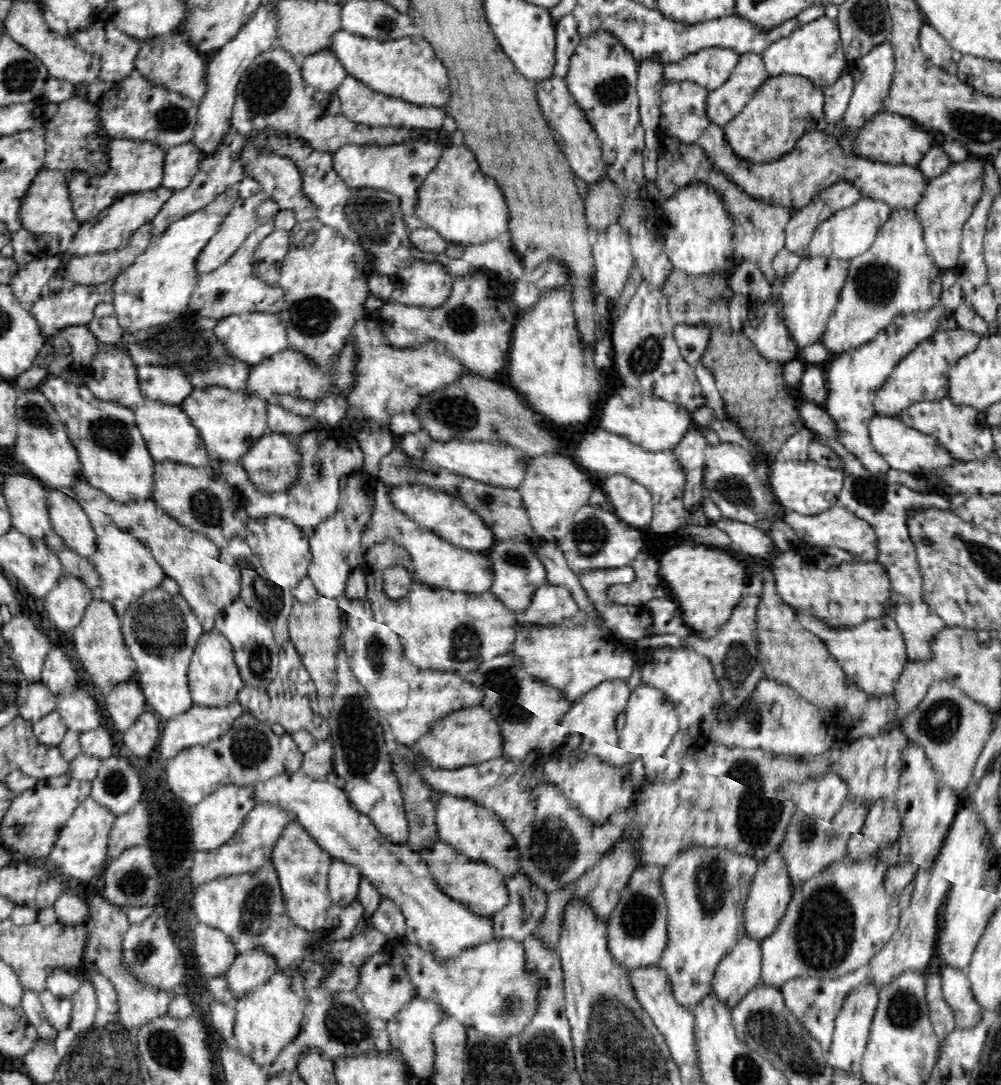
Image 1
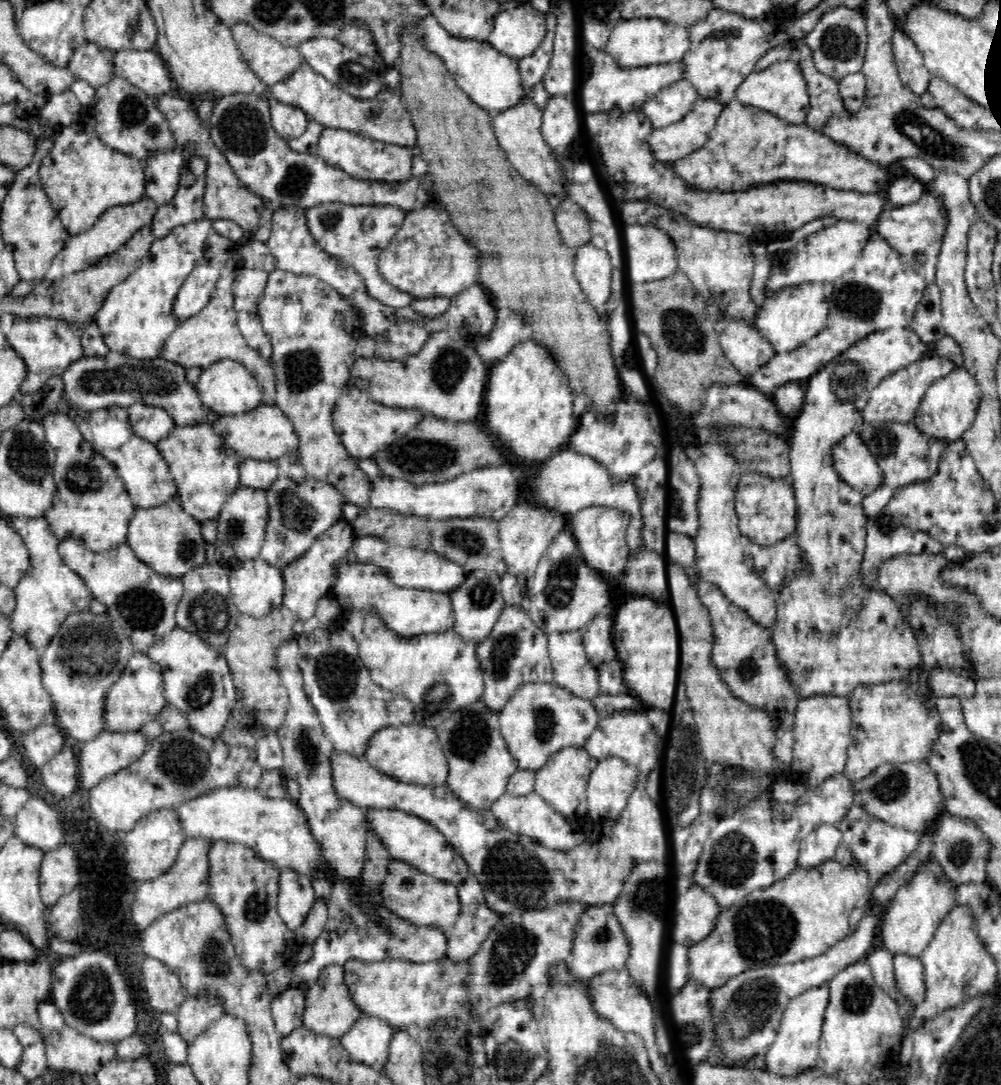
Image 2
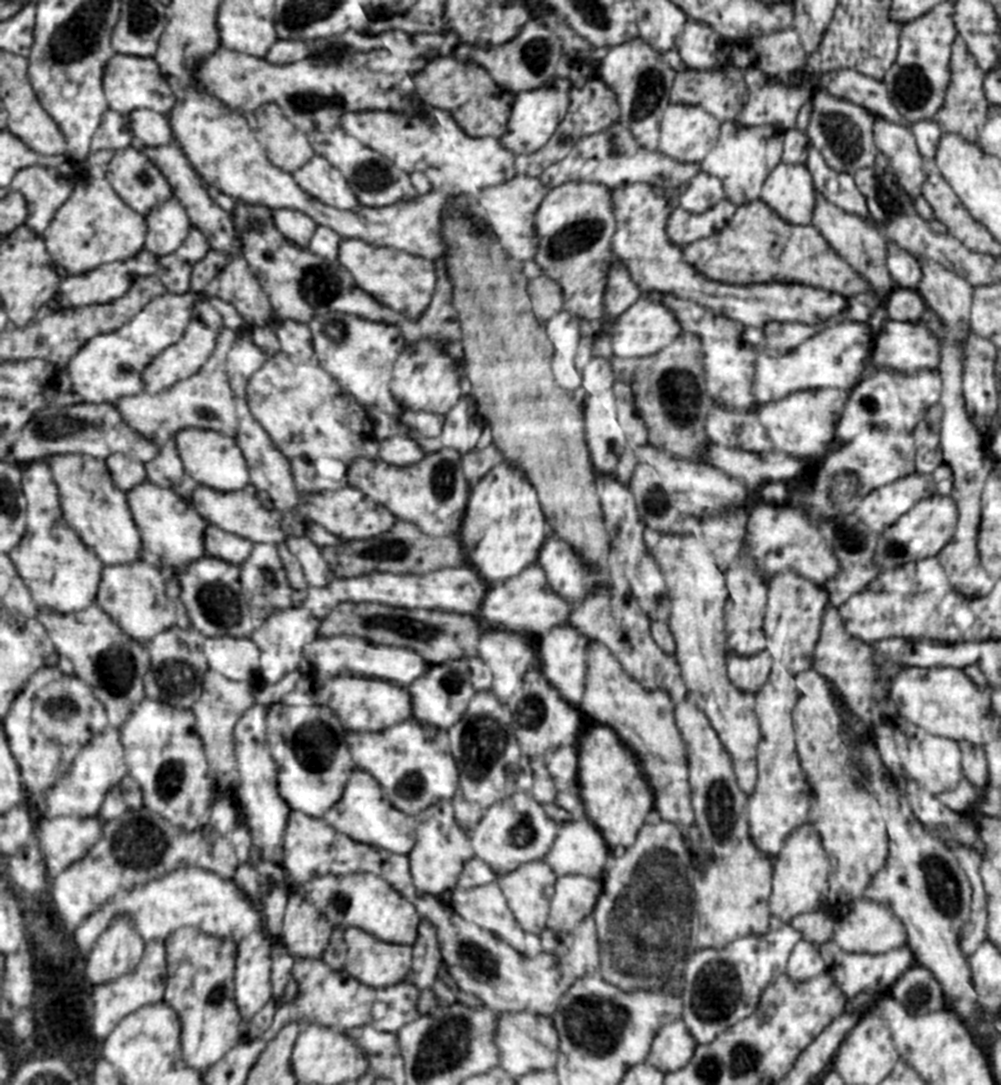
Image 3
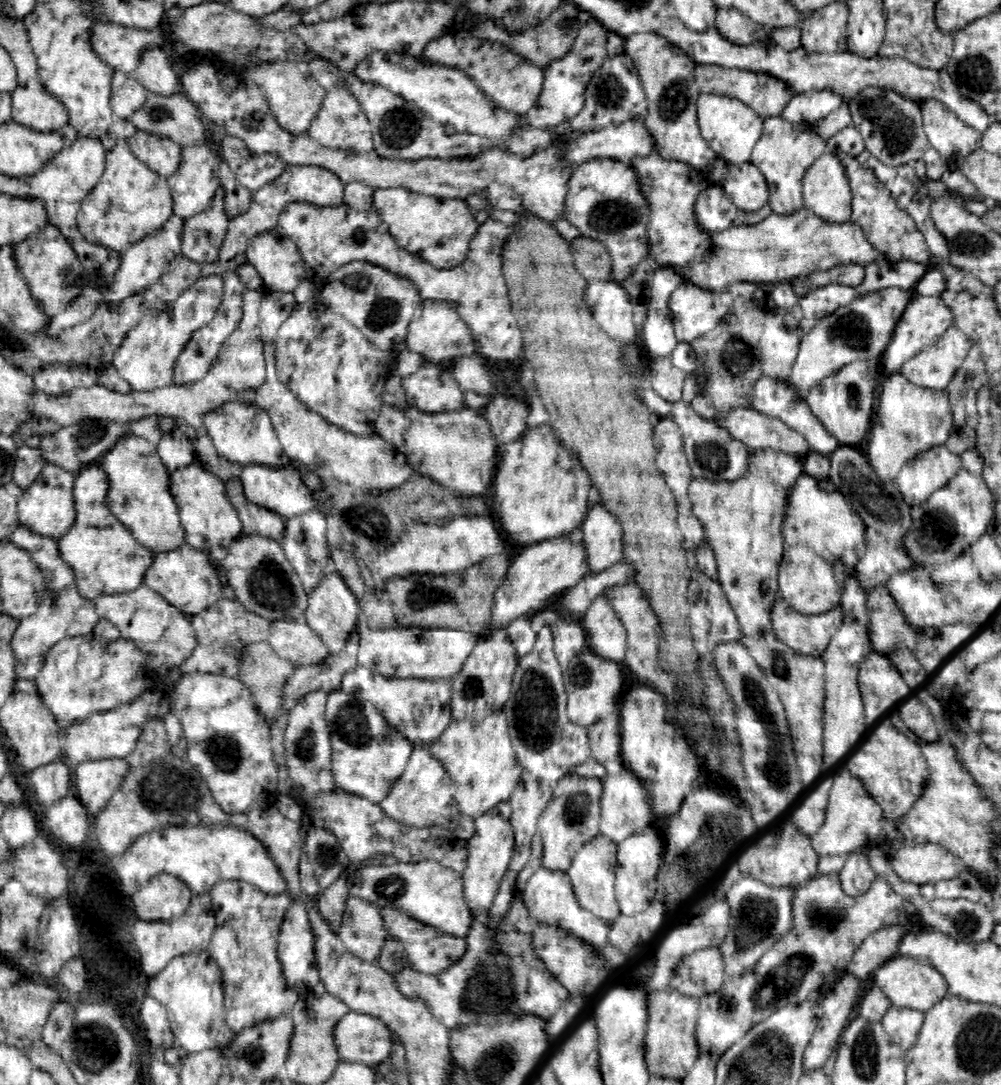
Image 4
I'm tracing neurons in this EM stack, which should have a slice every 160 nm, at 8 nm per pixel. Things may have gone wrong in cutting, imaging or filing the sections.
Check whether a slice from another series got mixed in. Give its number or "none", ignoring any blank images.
none

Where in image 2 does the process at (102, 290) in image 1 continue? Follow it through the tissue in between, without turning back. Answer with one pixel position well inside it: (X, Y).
(48, 344)

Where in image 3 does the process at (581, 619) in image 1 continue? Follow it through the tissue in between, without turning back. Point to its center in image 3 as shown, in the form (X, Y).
(485, 745)

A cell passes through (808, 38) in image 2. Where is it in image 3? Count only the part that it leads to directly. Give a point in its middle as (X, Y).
(844, 134)

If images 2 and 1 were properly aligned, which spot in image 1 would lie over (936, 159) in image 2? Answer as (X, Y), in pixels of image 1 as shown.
(956, 137)

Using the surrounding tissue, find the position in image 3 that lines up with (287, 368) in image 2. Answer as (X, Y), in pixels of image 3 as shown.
(284, 454)

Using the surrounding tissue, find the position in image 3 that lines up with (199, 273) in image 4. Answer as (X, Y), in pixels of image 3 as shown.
(162, 295)

